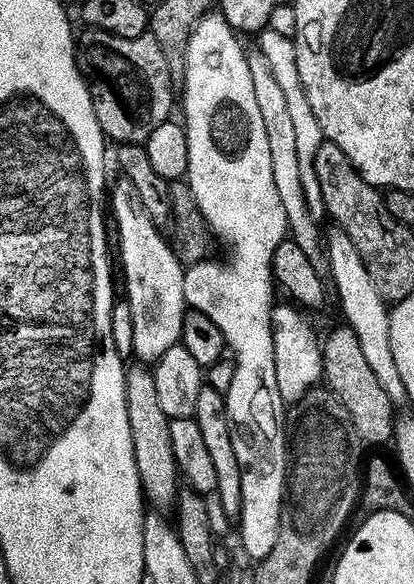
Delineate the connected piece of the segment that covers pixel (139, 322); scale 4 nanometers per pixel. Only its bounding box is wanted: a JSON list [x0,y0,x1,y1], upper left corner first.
[109,177,185,364]

